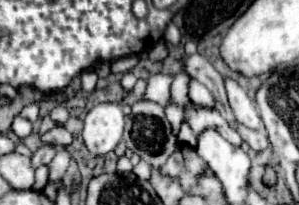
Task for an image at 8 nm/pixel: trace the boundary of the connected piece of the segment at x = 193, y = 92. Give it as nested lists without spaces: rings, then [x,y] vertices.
[[[190,79],[190,85],[188,85],[188,97],[194,101],[194,103],[200,103],[204,107],[214,107],[214,101],[212,101],[212,95],[206,87],[202,87],[202,83],[198,83],[196,79]]]

